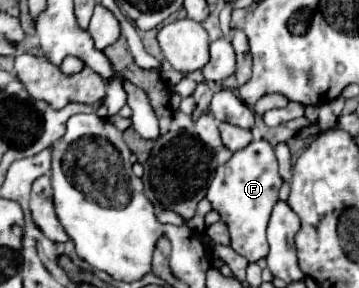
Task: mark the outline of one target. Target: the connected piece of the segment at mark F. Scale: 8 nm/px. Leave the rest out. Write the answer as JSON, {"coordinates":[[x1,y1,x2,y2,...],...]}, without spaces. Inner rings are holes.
{"coordinates":[[264,139,252,141,248,147,236,151,224,165,216,167,206,197,212,203,212,207,220,213,220,219,228,225,232,249,248,261,258,261,268,253,266,225,270,219,270,211,278,201,280,185,282,177,278,175,274,147]]}

